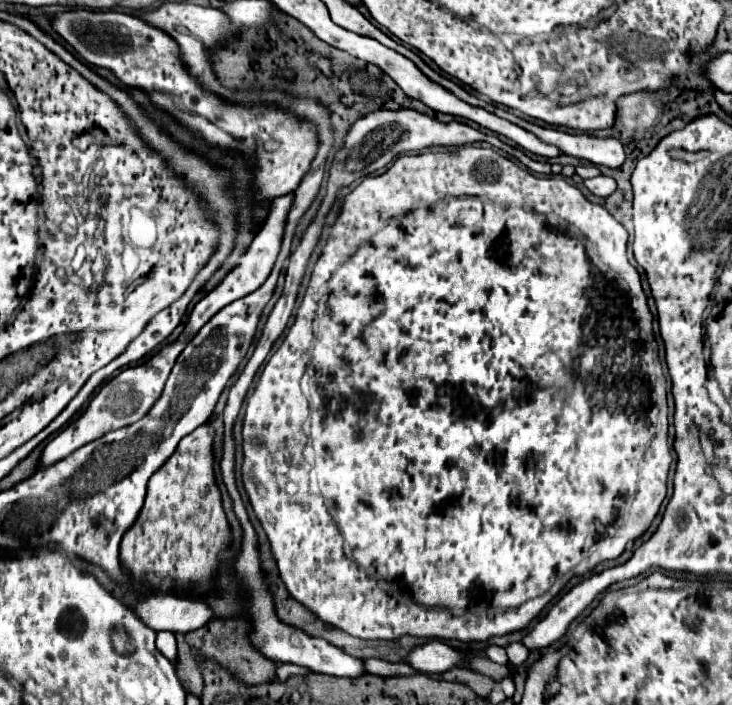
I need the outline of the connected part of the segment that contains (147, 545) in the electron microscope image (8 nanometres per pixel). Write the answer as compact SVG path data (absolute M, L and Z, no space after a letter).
M200 425L180 441L168 463L152 475L144 509L120 545L120 565L136 577L144 581L168 577L178 585L200 585L200 589L206 589L214 579L218 553L226 549L230 533L224 533L226 517L214 481L212 439L212 427Z

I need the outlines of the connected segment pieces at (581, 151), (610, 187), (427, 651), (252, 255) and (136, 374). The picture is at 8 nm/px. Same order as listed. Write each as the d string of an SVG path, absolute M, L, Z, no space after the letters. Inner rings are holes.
M512 113L510 121L528 129L536 137L540 137L542 141L548 141L548 143L560 147L562 153L586 159L594 165L604 165L604 167L614 169L614 167L620 167L626 159L622 143L614 137L600 139L600 137L592 137L592 135L584 135L584 133L574 135L574 133L566 133L566 131L552 129L552 127L540 127L536 123L522 119L522 117L516 117L514 113Z
M602 174L594 177L594 179L583 180L583 184L596 197L608 197L616 189L616 181L612 177L606 177L606 175Z
M430 641L426 645L418 645L408 657L408 665L414 671L424 673L424 675L444 673L462 663L464 663L464 659L462 659L460 651L448 647L446 643L440 643L440 641Z
M284 195L280 199L274 201L274 207L272 207L272 213L266 221L266 225L262 227L262 231L254 237L252 245L248 247L248 251L240 257L240 263L224 277L224 281L212 289L208 295L214 295L214 299L218 301L218 307L226 307L228 303L236 301L236 299L242 299L244 295L256 291L268 277L274 261L276 261L276 253L280 251L280 237L282 237L282 231L284 231L284 221L286 221L286 213L290 209L290 203L292 203L292 195Z
M178 339L166 347L162 347L156 355L152 355L146 363L140 363L136 367L128 367L124 369L122 373L118 373L114 379L110 379L106 385L100 387L98 395L94 395L88 403L88 409L76 417L74 421L70 421L44 449L42 453L42 461L38 465L38 469L44 469L48 465L54 465L56 461L64 459L66 455L70 455L72 451L80 449L82 445L102 437L104 433L112 431L112 429L118 429L118 427L126 427L134 421L138 421L140 417L144 417L148 413L148 409L156 403L156 399L160 397L162 389L164 389L164 383L170 375L170 369L174 367L178 355L182 353L184 349L184 341ZM176 343L182 343L182 345L176 345Z

